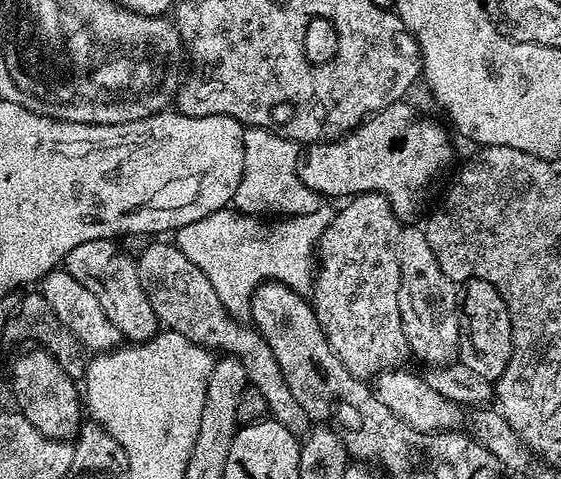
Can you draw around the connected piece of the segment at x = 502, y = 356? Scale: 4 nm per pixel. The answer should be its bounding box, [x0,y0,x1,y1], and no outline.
[463,279,513,381]

